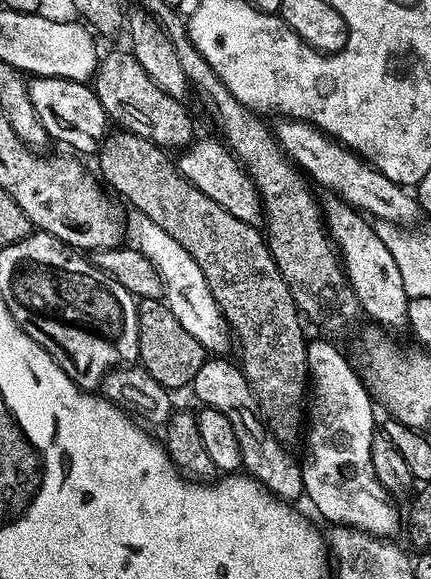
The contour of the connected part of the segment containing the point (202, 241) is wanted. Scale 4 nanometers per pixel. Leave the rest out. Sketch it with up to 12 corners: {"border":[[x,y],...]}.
{"border":[[110,135],[108,184],[199,263],[272,437],[302,435],[304,321],[268,241],[157,144]]}

